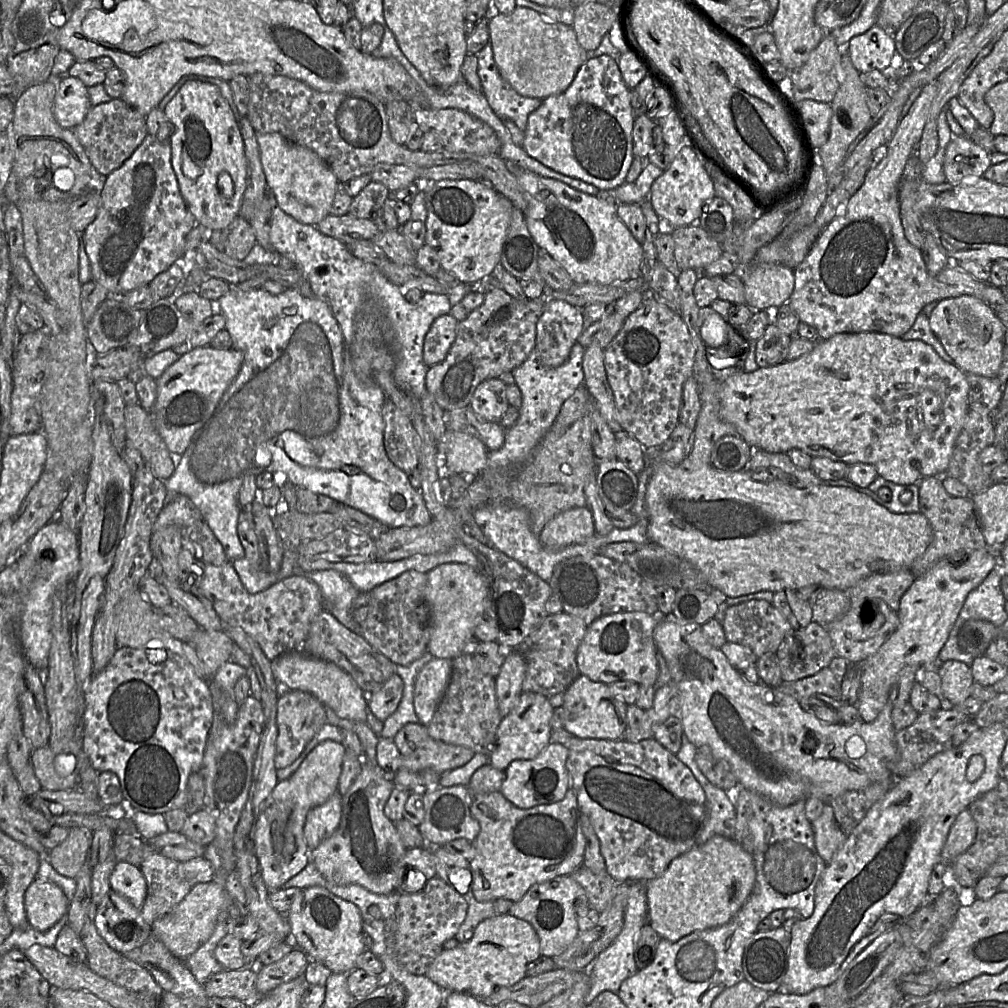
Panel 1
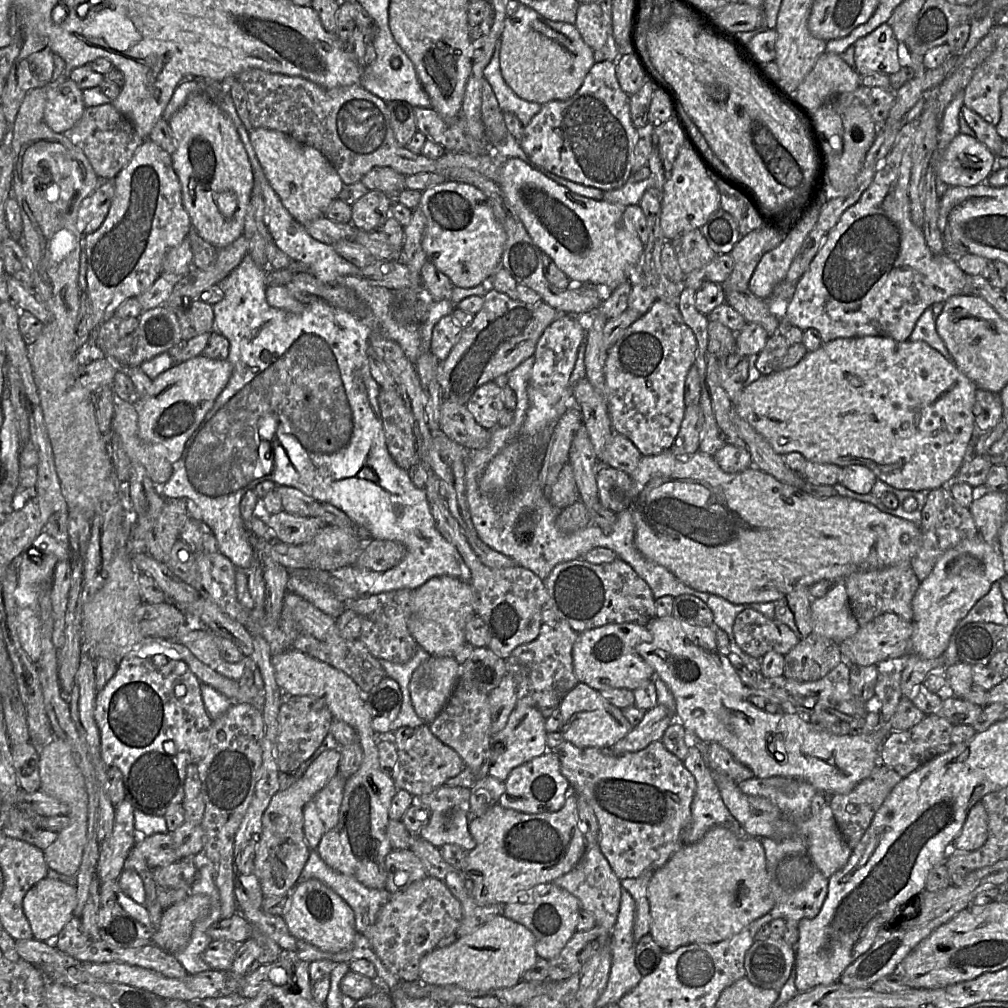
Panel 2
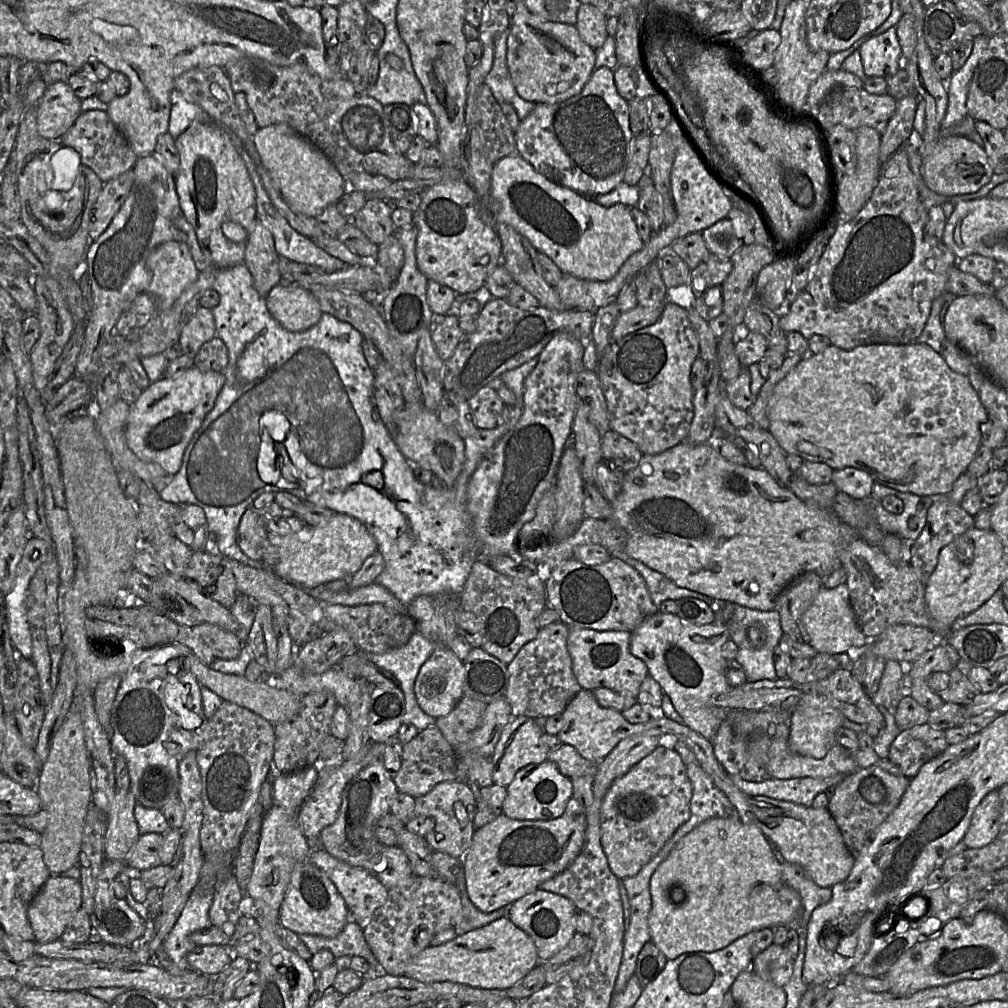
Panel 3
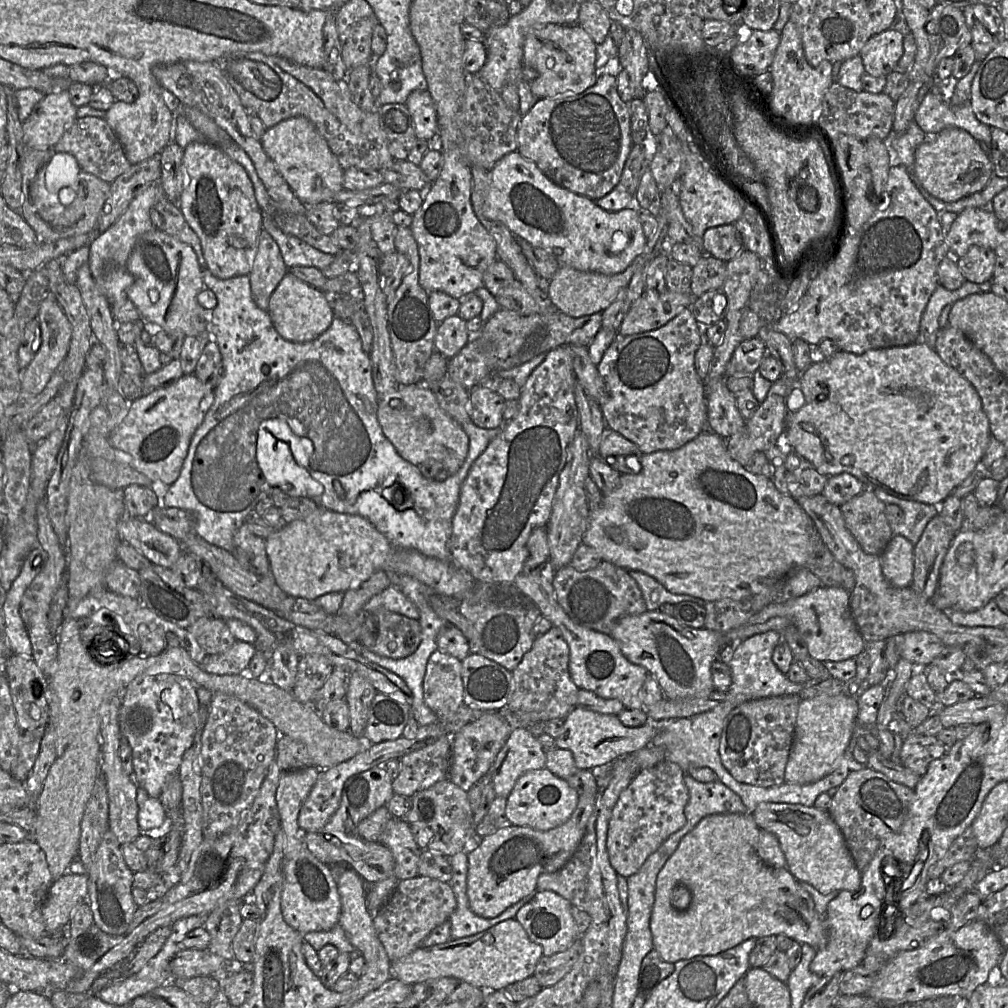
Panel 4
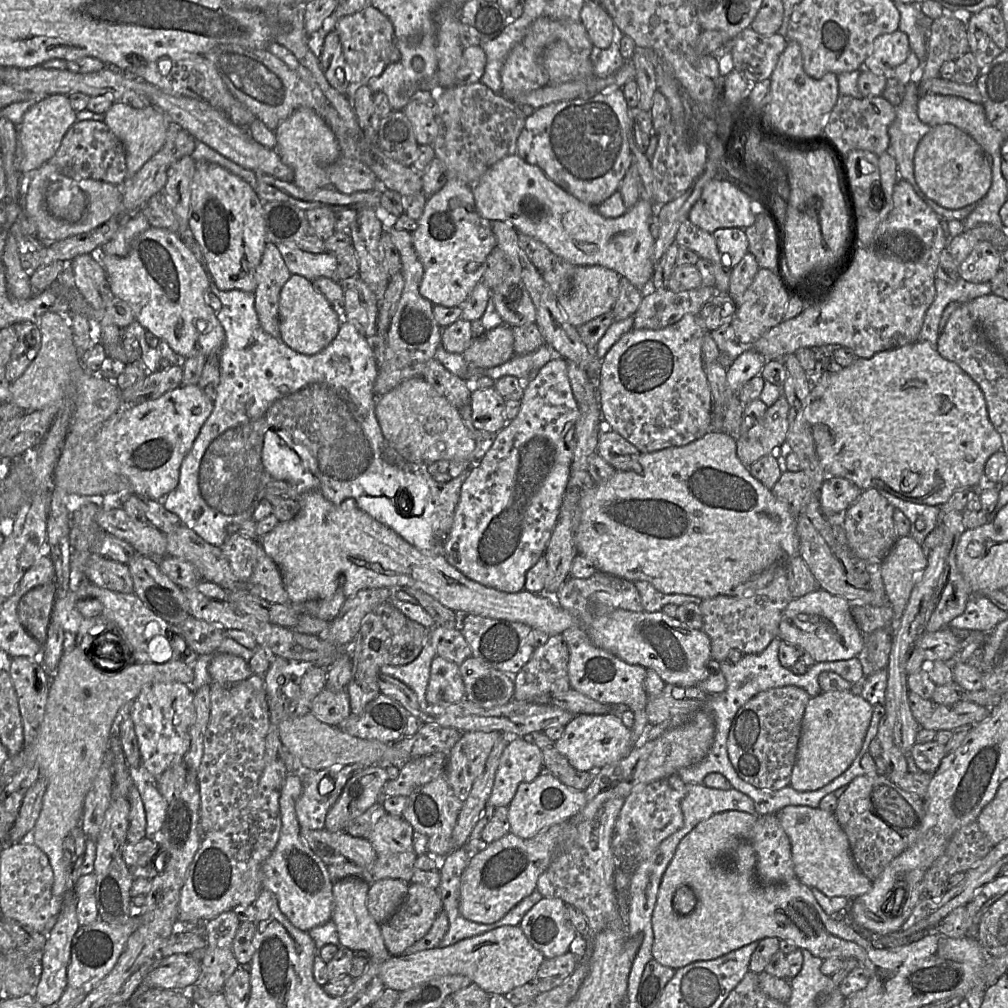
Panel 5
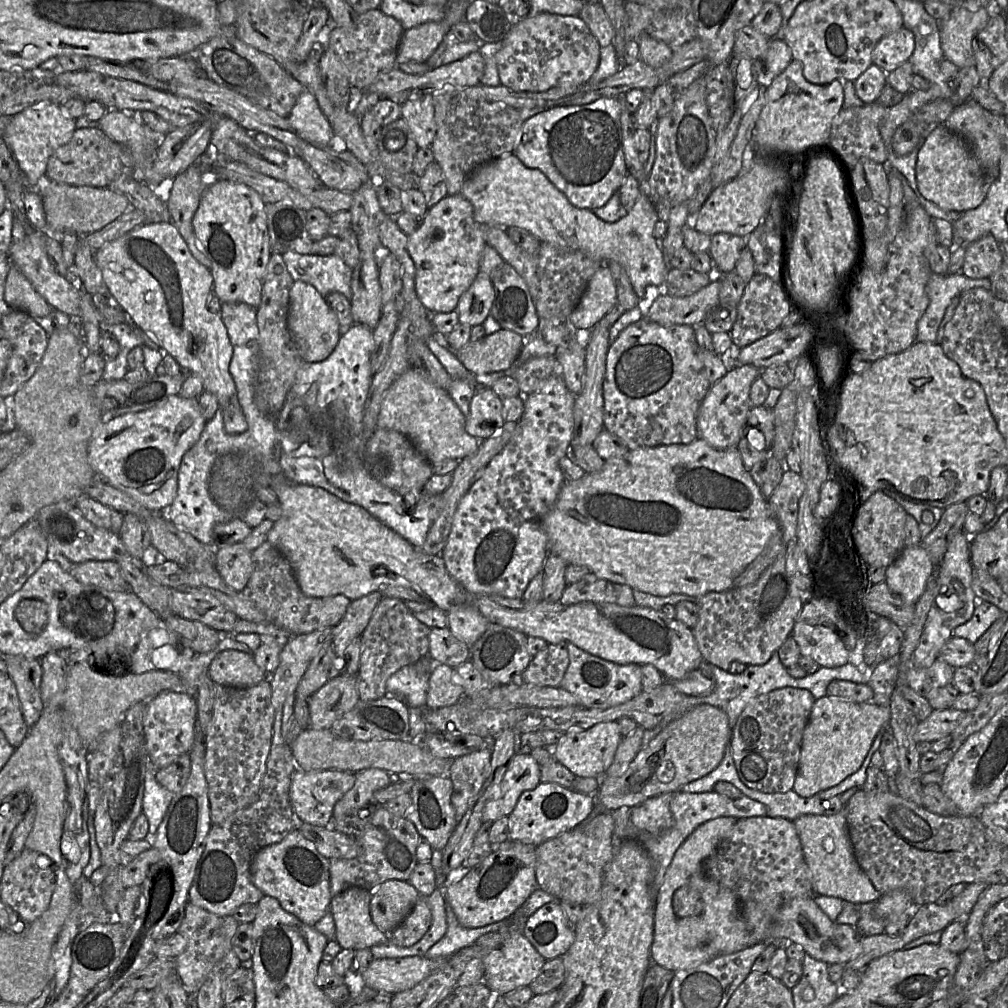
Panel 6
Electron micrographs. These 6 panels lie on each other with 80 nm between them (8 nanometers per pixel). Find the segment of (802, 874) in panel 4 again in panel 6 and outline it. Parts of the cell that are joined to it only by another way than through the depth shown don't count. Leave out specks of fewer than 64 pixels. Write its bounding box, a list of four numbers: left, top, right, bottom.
[793,807,880,903]

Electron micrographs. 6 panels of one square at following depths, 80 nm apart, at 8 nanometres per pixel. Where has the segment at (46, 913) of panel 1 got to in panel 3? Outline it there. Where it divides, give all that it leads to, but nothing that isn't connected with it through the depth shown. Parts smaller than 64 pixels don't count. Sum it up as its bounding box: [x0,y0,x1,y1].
[27,876,82,943]

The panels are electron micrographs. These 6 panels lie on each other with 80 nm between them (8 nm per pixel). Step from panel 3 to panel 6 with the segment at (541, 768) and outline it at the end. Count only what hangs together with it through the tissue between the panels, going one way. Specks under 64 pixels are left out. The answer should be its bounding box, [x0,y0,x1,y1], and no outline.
[509,782,595,847]

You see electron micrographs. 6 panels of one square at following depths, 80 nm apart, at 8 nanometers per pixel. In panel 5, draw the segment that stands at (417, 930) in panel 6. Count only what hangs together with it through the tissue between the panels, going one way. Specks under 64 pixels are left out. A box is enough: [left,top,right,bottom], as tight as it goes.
[380,883,443,956]

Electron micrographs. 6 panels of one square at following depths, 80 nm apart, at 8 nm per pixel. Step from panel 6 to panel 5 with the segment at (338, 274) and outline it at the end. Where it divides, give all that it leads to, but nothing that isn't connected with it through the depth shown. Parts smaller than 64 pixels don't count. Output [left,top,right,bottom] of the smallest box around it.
[276,243,337,281]

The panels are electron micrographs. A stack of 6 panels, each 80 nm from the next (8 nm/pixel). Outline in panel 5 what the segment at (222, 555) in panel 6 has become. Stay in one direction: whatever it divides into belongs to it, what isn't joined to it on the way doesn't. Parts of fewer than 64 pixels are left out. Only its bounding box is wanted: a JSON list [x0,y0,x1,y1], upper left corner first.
[220,533,260,583]

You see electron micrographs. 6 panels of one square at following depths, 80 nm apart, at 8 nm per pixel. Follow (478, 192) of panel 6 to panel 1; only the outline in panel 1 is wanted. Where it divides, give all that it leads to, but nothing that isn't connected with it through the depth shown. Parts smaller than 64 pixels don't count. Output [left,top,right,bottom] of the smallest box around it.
[512,166,642,285]

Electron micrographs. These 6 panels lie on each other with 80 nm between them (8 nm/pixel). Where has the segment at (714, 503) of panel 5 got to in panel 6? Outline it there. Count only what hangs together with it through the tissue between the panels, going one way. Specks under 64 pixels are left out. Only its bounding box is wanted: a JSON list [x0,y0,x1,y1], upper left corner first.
[542,438,783,598]

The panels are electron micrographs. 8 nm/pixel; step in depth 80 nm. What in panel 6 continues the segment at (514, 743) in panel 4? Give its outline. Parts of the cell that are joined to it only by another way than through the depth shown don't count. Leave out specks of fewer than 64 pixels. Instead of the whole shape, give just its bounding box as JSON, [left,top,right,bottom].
[482,749,541,822]

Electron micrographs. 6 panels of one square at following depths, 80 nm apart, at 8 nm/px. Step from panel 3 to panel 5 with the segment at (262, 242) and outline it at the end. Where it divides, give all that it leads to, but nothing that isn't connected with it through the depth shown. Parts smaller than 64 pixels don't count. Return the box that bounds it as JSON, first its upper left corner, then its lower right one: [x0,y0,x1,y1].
[255,242,291,337]

